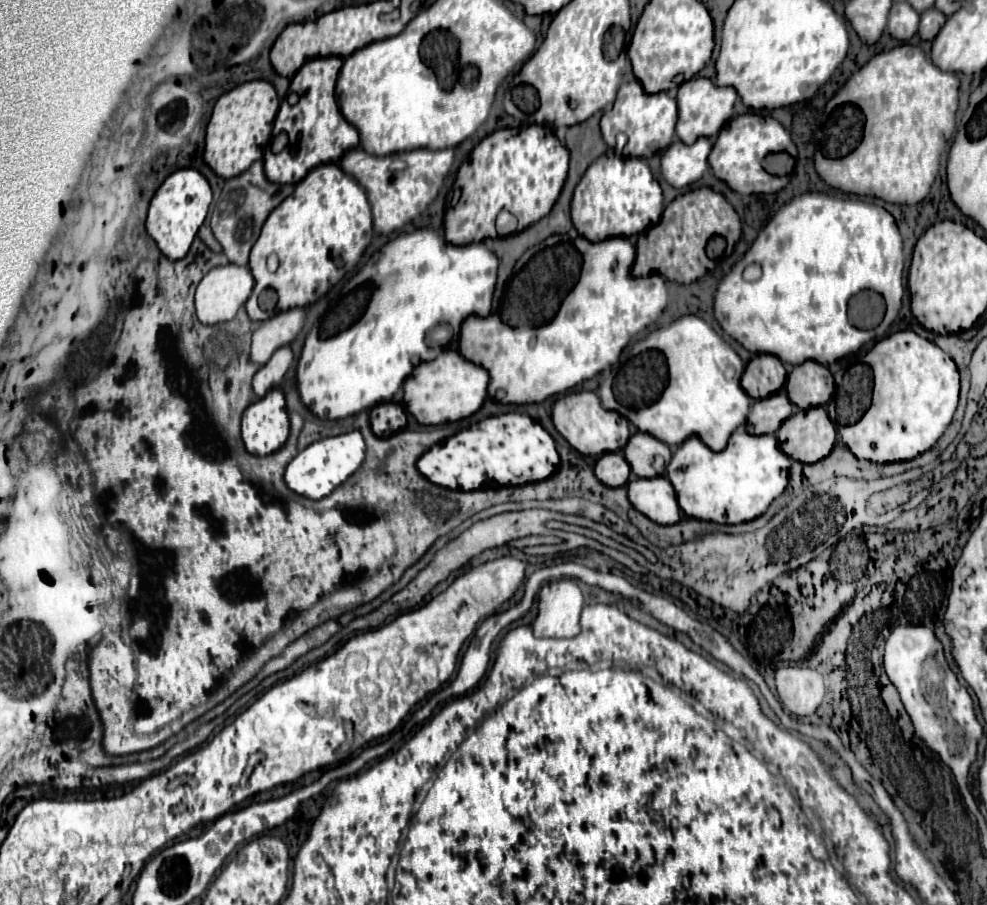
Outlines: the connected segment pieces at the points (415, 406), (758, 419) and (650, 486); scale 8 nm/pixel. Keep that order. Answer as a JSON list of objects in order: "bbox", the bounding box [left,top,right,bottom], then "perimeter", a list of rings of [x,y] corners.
[{"bbox":[404,351,488,425],"perimeter":[[[442,351],[434,361],[420,363],[404,383],[404,407],[422,425],[442,425],[460,421],[476,413],[486,399],[488,373],[462,359],[456,351]]]},{"bbox":[746,393,792,435],"perimeter":[[[786,393],[770,395],[752,405],[752,411],[746,419],[746,431],[750,435],[774,433],[778,427],[792,415],[792,403]]]},{"bbox":[626,477,682,525],"perimeter":[[[654,477],[654,479],[634,479],[626,485],[630,503],[648,519],[672,525],[680,521],[682,511],[676,501],[676,491],[672,483],[666,477]]]}]

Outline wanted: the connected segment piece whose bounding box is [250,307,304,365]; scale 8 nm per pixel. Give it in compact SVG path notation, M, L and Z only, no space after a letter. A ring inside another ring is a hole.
M300 307L282 311L282 315L266 319L266 323L260 323L260 327L252 333L250 359L258 365L264 365L278 347L290 345L290 341L300 333L302 325L304 325L304 309Z

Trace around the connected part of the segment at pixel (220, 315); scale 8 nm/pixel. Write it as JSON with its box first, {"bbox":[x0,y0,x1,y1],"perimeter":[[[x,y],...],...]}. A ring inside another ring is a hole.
{"bbox":[196,263,254,325],"perimeter":[[[228,263],[228,265],[222,265],[222,267],[210,269],[196,289],[198,321],[204,323],[204,325],[218,325],[218,323],[226,323],[226,321],[234,319],[236,311],[252,295],[252,287],[254,287],[254,277],[252,277],[248,267]]]}

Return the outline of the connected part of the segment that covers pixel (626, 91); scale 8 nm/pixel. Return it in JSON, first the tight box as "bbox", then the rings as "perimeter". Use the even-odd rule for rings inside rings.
{"bbox":[600,81,676,159],"perimeter":[[[638,81],[624,83],[618,89],[618,97],[616,97],[612,109],[606,111],[600,121],[600,129],[602,129],[602,137],[604,137],[606,145],[614,147],[616,135],[622,131],[628,135],[628,143],[624,145],[624,155],[640,157],[640,159],[648,159],[648,157],[664,151],[672,141],[674,125],[676,125],[676,101],[666,91],[654,93],[654,95],[644,93],[644,89]]]}

